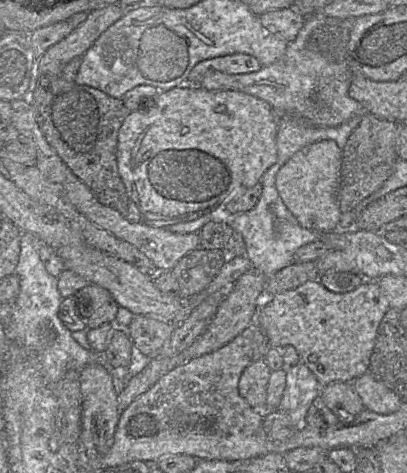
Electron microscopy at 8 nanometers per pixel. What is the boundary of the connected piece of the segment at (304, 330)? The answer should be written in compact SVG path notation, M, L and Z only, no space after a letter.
M317 279L275 295L260 307L256 322L272 347L282 350L293 346L322 388L331 383L352 382L368 372L377 329L389 308L376 281L364 280L350 292L334 293Z

